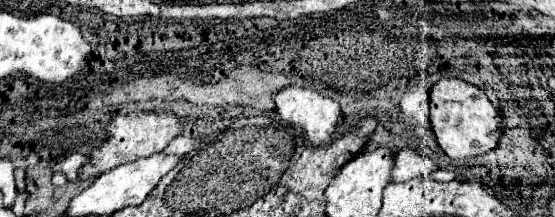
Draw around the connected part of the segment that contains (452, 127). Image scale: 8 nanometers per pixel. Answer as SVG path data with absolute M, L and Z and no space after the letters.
M443 78L429 90L429 114L437 144L441 150L455 160L467 160L475 156L483 156L493 150L497 144L491 140L491 132L497 128L495 116L497 110L493 108L491 100L473 84L457 80L457 78Z

